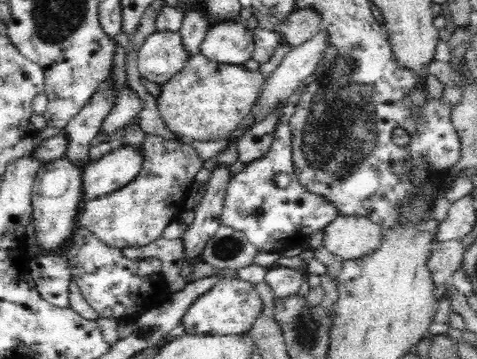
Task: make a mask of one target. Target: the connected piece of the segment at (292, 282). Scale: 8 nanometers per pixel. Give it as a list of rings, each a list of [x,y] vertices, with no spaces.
[[[282,265],[272,266],[265,274],[265,282],[273,290],[274,301],[292,296],[300,290],[302,282],[307,280],[306,271],[294,270]]]

